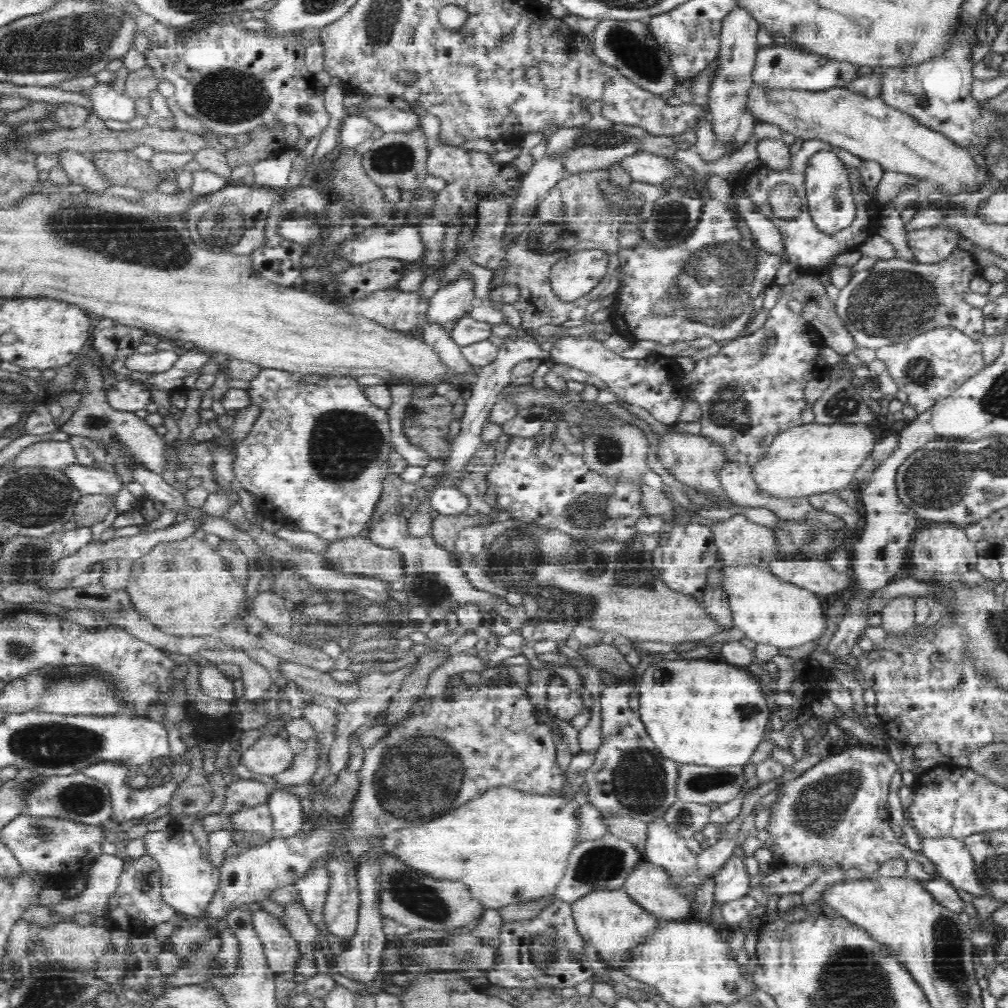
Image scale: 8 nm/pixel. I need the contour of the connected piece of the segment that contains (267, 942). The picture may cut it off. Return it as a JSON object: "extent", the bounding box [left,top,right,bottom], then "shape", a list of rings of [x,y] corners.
{"extent":[253,911,303,972],"shape":[[[266,911],[254,912],[253,925],[264,944],[268,966],[276,972],[292,972],[303,954],[299,943],[281,923]]]}

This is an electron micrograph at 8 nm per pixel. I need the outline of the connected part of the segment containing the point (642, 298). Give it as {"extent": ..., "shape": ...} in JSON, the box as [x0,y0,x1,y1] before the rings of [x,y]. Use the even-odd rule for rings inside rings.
{"extent":[610,139,872,345],"shape":[[[796,139],[795,143],[790,146],[792,153],[793,169],[791,171],[778,172],[766,166],[760,166],[758,172],[748,179],[733,181],[730,184],[733,198],[729,201],[718,201],[710,199],[705,203],[704,212],[700,217],[697,229],[684,241],[676,243],[673,247],[665,249],[654,249],[648,245],[646,241],[642,241],[640,246],[632,250],[619,251],[621,269],[621,293],[616,298],[614,304],[614,313],[610,316],[615,332],[626,338],[630,342],[638,342],[639,340],[655,340],[663,345],[674,343],[675,341],[693,340],[701,336],[713,337],[716,341],[729,341],[736,339],[744,332],[745,323],[754,316],[757,311],[753,302],[758,298],[758,294],[762,294],[770,285],[774,284],[779,270],[786,264],[794,265],[794,269],[798,270],[801,275],[816,275],[823,270],[830,269],[834,265],[833,258],[858,250],[859,246],[870,236],[872,232],[872,220],[853,220],[850,226],[842,228],[842,242],[808,242],[808,240],[794,240],[794,242],[785,242],[782,237],[782,245],[784,250],[778,254],[772,254],[763,250],[761,246],[754,245],[754,237],[750,238],[750,234],[742,234],[738,230],[738,220],[740,214],[740,200],[748,200],[753,205],[753,211],[766,215],[770,220],[774,220],[774,214],[771,210],[770,195],[774,189],[781,184],[790,184],[794,188],[794,192],[801,199],[802,211],[809,211],[807,188],[805,185],[805,174],[808,168],[809,158],[817,152],[834,150],[834,147],[826,142],[819,140],[802,140]],[[666,290],[673,291],[680,300],[686,311],[675,317],[652,317],[650,315],[650,306],[654,302],[658,302]]]}

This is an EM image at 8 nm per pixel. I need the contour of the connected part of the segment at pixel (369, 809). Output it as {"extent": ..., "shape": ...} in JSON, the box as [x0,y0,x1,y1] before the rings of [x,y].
{"extent":[349,677,564,838],"shape":[[[510,677],[507,679],[509,679],[509,681],[504,682],[502,680],[499,685],[493,688],[488,686],[488,681],[483,680],[480,686],[472,687],[472,690],[468,690],[468,692],[464,692],[461,695],[457,694],[457,697],[453,699],[436,699],[429,707],[420,711],[417,717],[406,719],[397,729],[394,729],[384,738],[384,740],[380,740],[376,745],[365,751],[363,754],[362,768],[359,772],[361,787],[351,812],[351,814],[353,814],[351,824],[353,825],[349,828],[349,832],[352,833],[355,838],[395,835],[399,830],[402,830],[403,827],[414,826],[416,823],[424,823],[438,818],[440,814],[444,815],[446,812],[450,812],[450,810],[454,810],[454,808],[470,802],[472,798],[476,798],[478,795],[486,792],[486,790],[493,789],[494,787],[510,787],[530,794],[561,794],[564,778],[561,774],[560,767],[558,767],[555,761],[556,747],[552,738],[548,736],[548,725],[536,721],[534,709],[532,708],[528,695],[522,693],[521,689],[512,683]]]}

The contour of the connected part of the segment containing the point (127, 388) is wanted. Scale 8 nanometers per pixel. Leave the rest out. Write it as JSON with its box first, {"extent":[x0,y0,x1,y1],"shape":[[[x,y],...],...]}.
{"extent":[105,379,150,412],"shape":[[[119,379],[115,386],[105,391],[106,403],[118,411],[136,412],[144,409],[150,402],[150,394],[138,383]]]}

